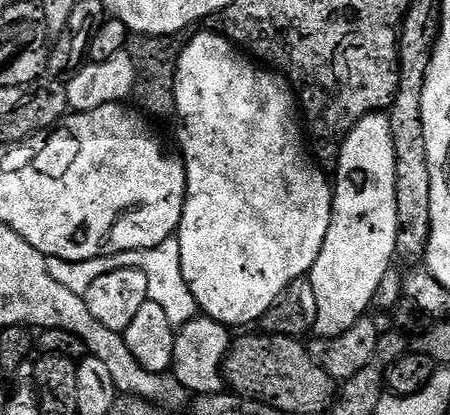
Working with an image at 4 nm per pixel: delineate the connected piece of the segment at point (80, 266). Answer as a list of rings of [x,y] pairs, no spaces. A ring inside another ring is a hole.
[[[173,235],[167,237],[149,249],[135,249],[129,253],[116,253],[112,257],[95,257],[85,261],[67,261],[57,257],[48,258],[48,270],[62,287],[83,295],[90,291],[90,283],[98,279],[98,275],[106,275],[115,269],[142,269],[148,284],[148,300],[158,303],[162,311],[166,311],[166,319],[170,319],[173,327],[190,323],[198,315],[198,306],[186,279],[182,275],[182,255],[180,254],[180,238]]]

